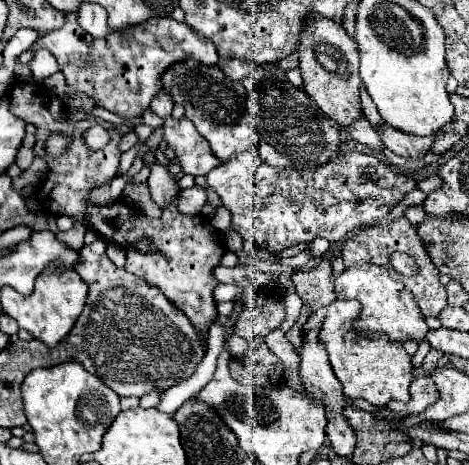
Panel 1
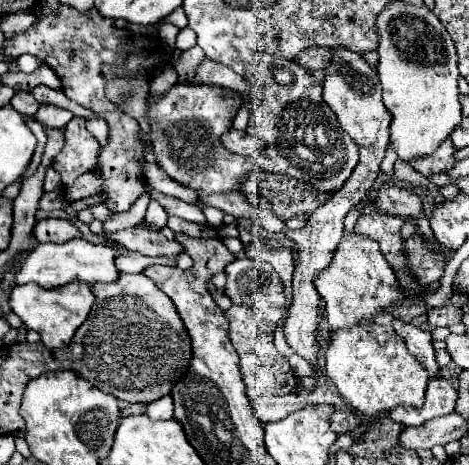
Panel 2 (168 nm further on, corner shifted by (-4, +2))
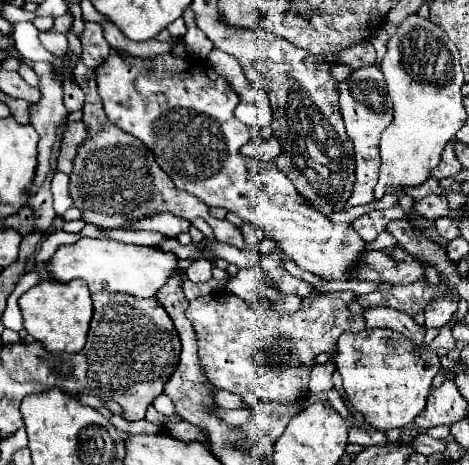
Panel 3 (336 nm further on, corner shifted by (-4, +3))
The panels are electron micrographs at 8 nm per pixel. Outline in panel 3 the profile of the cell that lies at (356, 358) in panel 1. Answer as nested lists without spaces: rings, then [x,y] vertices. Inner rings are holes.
[[[368,329],[360,333],[342,333],[338,337],[338,355],[336,355],[336,369],[344,379],[344,389],[348,401],[360,411],[370,427],[376,431],[388,431],[394,427],[406,427],[420,415],[426,407],[426,397],[432,387],[434,375],[440,371],[440,361],[436,351],[428,345],[416,345],[406,339],[404,335],[390,331],[390,329]]]

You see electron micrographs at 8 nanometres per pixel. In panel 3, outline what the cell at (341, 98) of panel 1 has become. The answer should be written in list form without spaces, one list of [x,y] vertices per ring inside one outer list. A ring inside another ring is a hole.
[[[376,65],[356,69],[350,79],[338,85],[338,91],[340,91],[340,111],[346,123],[346,133],[354,145],[354,155],[356,155],[356,183],[344,207],[348,209],[356,205],[366,205],[374,199],[372,195],[374,195],[374,185],[378,181],[378,169],[380,169],[378,139],[382,131],[392,123],[392,101],[388,97],[384,75]]]

